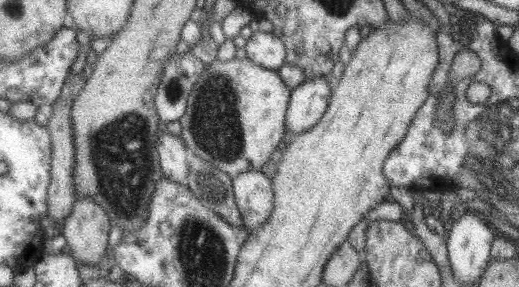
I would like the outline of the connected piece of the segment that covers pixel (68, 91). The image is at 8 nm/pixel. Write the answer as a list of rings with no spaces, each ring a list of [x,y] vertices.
[[[68,75],[64,80],[61,93],[57,100],[47,109],[50,110],[47,123],[45,124],[51,140],[51,159],[49,170],[49,184],[46,194],[47,216],[53,220],[56,228],[61,228],[64,218],[70,213],[72,204],[76,201],[73,190],[73,129],[71,129],[71,104],[81,92],[85,84],[85,78],[78,75]]]

